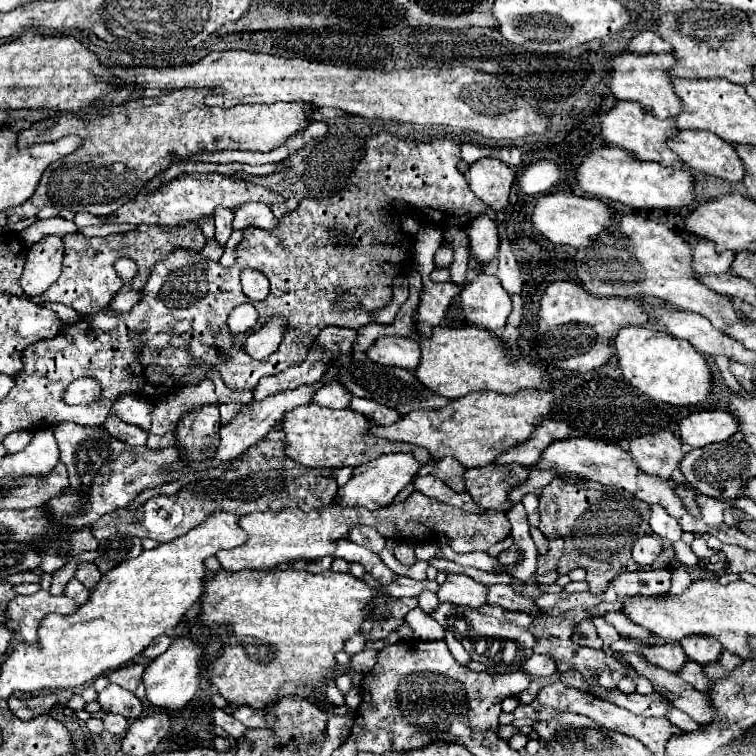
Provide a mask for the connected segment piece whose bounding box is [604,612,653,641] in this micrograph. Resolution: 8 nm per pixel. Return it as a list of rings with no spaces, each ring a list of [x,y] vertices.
[[[607,612],[604,616],[606,621],[611,623],[621,636],[647,641],[653,635],[646,628],[633,624],[621,612]]]

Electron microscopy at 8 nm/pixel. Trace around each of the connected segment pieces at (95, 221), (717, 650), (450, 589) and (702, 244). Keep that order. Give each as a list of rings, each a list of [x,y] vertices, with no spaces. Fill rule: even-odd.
[[[86,212],[76,213],[73,220],[79,228],[86,226],[100,226],[105,224],[103,222],[103,216],[94,216]]]
[[[687,636],[681,640],[681,646],[685,654],[699,664],[713,662],[721,654],[721,644],[717,644],[717,640],[709,636]]]
[[[447,576],[439,586],[439,602],[451,602],[461,606],[483,606],[487,600],[487,586],[473,582],[469,576]]]
[[[695,240],[693,246],[693,272],[699,274],[723,274],[729,270],[735,252],[733,250],[719,250],[709,240]]]

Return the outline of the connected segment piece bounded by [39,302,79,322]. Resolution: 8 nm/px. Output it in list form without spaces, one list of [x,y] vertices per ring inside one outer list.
[[[41,302],[39,306],[53,310],[53,312],[63,320],[63,322],[65,322],[65,320],[71,320],[71,318],[73,318],[73,320],[77,320],[77,318],[79,318],[79,314],[75,314],[71,308],[65,308],[63,304],[53,304],[53,302],[51,302],[51,304],[45,304],[45,302]]]

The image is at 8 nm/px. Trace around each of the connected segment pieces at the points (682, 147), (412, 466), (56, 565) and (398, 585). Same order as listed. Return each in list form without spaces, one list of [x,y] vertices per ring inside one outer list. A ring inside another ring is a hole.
[[[679,130],[669,136],[669,148],[679,160],[699,172],[739,182],[743,178],[743,164],[733,152],[733,146],[719,136],[705,130]]]
[[[385,454],[363,466],[353,468],[351,480],[337,490],[339,504],[343,506],[363,506],[367,510],[377,510],[393,502],[393,498],[415,478],[423,464],[413,454]]]
[[[45,556],[39,568],[41,568],[43,572],[49,572],[49,574],[51,574],[51,572],[59,570],[59,568],[61,568],[65,562],[67,562],[67,560],[61,560],[61,558],[57,558],[57,556]]]
[[[395,576],[395,580],[385,586],[385,592],[393,598],[417,598],[423,590],[437,592],[437,582],[417,582],[407,576]]]

